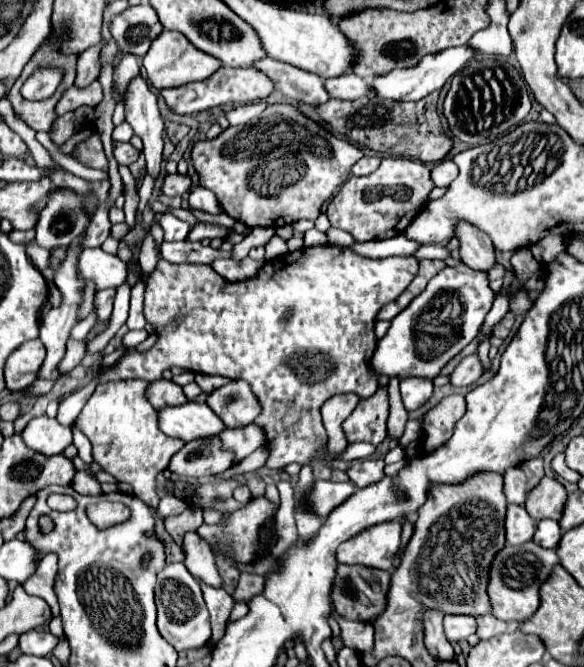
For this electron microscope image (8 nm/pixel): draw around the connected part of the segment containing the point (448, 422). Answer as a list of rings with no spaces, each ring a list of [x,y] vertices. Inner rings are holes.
[[[446,396],[438,406],[424,414],[422,432],[424,432],[424,452],[438,448],[452,434],[454,422],[466,412],[464,396]]]

